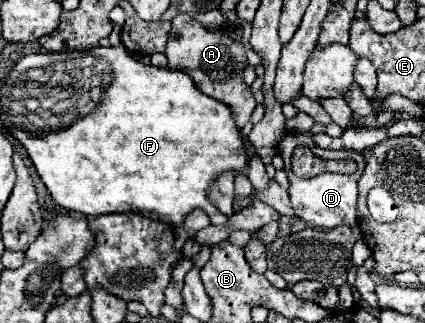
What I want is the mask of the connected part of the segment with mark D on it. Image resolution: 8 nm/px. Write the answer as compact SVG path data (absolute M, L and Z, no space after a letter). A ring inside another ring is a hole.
M315 123L309 131L305 133L289 133L285 135L281 141L279 141L279 153L285 161L285 173L289 175L289 195L291 195L291 203L293 203L293 209L297 213L299 219L307 221L307 225L311 227L327 227L327 229L333 229L333 227L341 227L341 225L349 225L349 227L355 227L357 225L357 183L363 175L363 169L365 169L365 157L363 153L359 151L351 151L351 149L339 149L339 151L331 151L331 149L319 149L315 143L313 143L313 135L315 133L321 133L325 131L325 125L321 123ZM295 147L309 147L313 151L313 155L321 157L321 159L355 159L357 161L357 171L353 175L341 175L341 173L321 173L313 179L301 179L297 177L293 171L291 171L291 153Z

